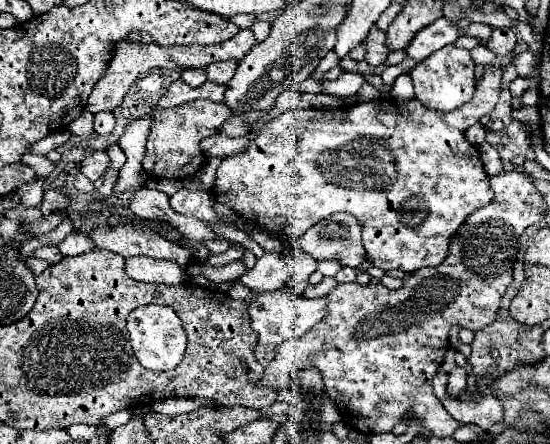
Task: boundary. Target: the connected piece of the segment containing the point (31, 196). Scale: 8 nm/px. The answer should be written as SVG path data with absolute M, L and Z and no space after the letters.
M34 179L34 181L26 183L26 185L22 185L22 187L18 189L20 203L22 203L24 207L36 207L36 205L40 205L42 199L44 199L44 189L42 189L42 185L44 185L44 179Z

